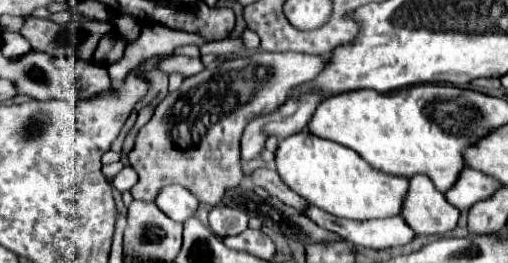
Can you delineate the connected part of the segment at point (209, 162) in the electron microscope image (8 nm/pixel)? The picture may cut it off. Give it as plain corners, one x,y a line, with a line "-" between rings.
262,52
258,58
232,58
226,60
220,68
206,68
206,72
184,78
182,86
176,92
168,92
168,96
154,108
152,118
140,128
136,144
128,154
130,166
138,172
138,184
130,190
134,200
154,202
164,186
180,184
194,192
202,204
220,204
226,196
226,190
238,188
244,178
240,164
240,136
246,124
258,116
268,116
274,112
274,108
280,108
296,84
316,78
324,60
326,56

